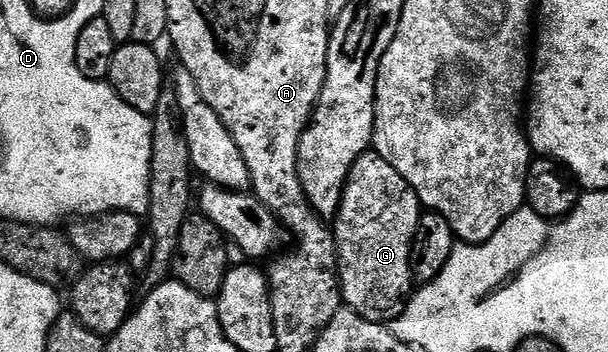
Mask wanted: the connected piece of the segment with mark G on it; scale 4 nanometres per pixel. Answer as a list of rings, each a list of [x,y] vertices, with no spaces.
[[[367,152],[360,156],[360,160],[356,160],[356,164],[352,164],[336,219],[338,279],[342,281],[343,303],[364,320],[389,324],[404,312],[412,293],[410,253],[423,213],[423,204],[408,180],[404,180],[404,176],[400,176],[400,172],[396,172],[396,168],[392,168],[384,156]]]

